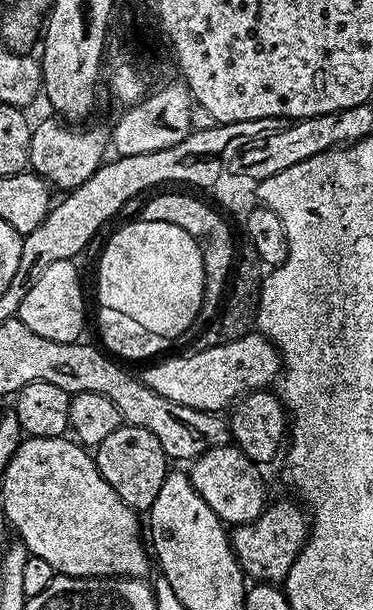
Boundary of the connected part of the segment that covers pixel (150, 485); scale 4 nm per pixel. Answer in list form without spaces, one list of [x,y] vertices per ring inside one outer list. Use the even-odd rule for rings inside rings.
[[[121,423],[106,435],[106,439],[102,439],[100,445],[95,446],[94,460],[102,479],[114,487],[122,503],[137,511],[151,510],[170,472],[170,458],[162,451],[162,443],[158,443],[154,431],[127,423]]]

